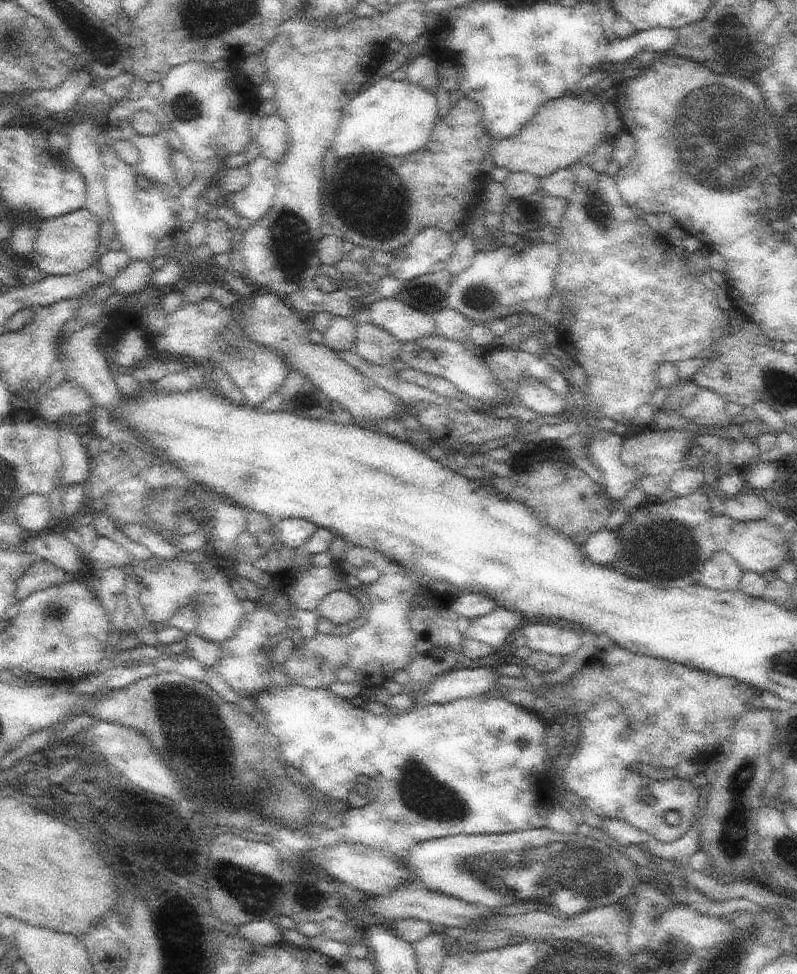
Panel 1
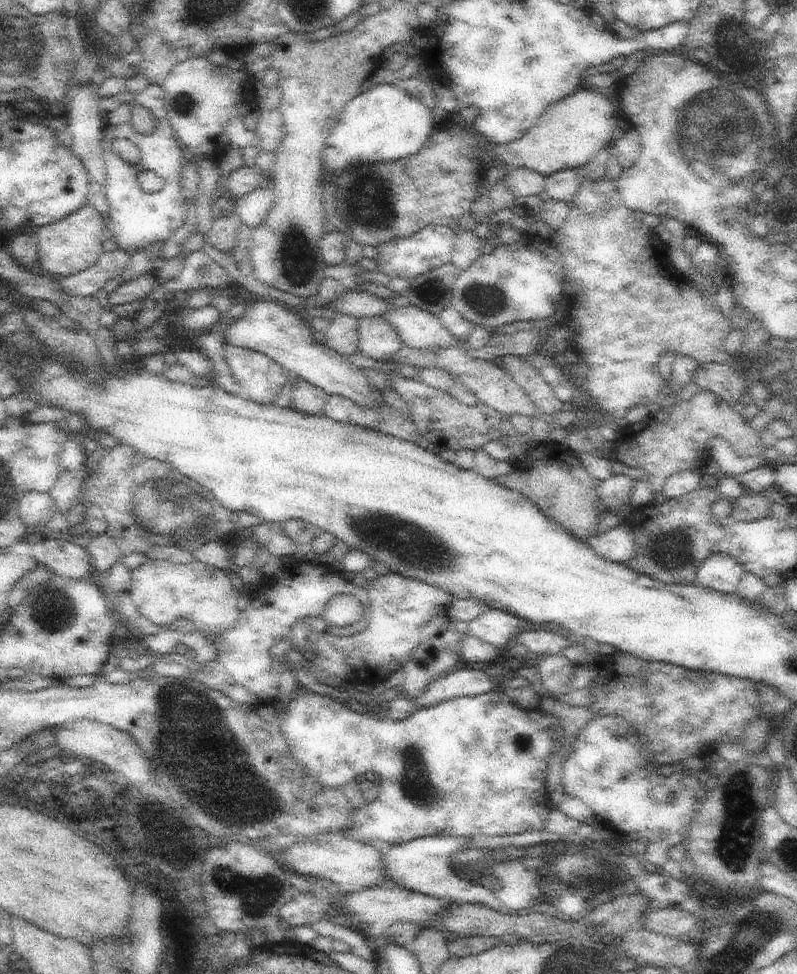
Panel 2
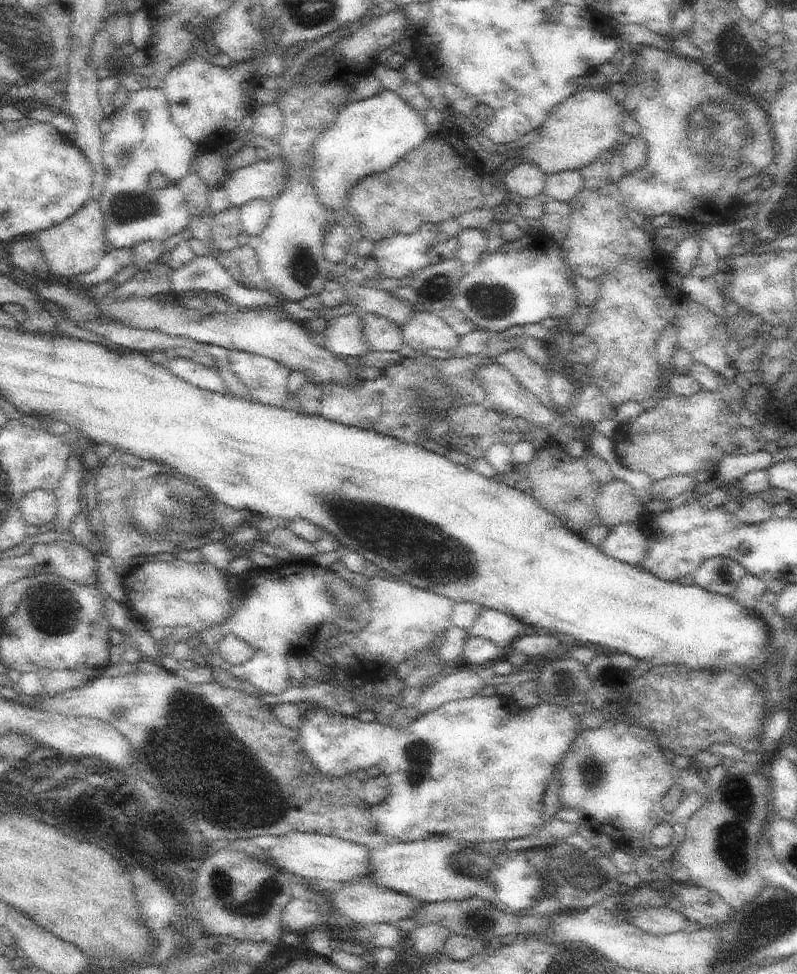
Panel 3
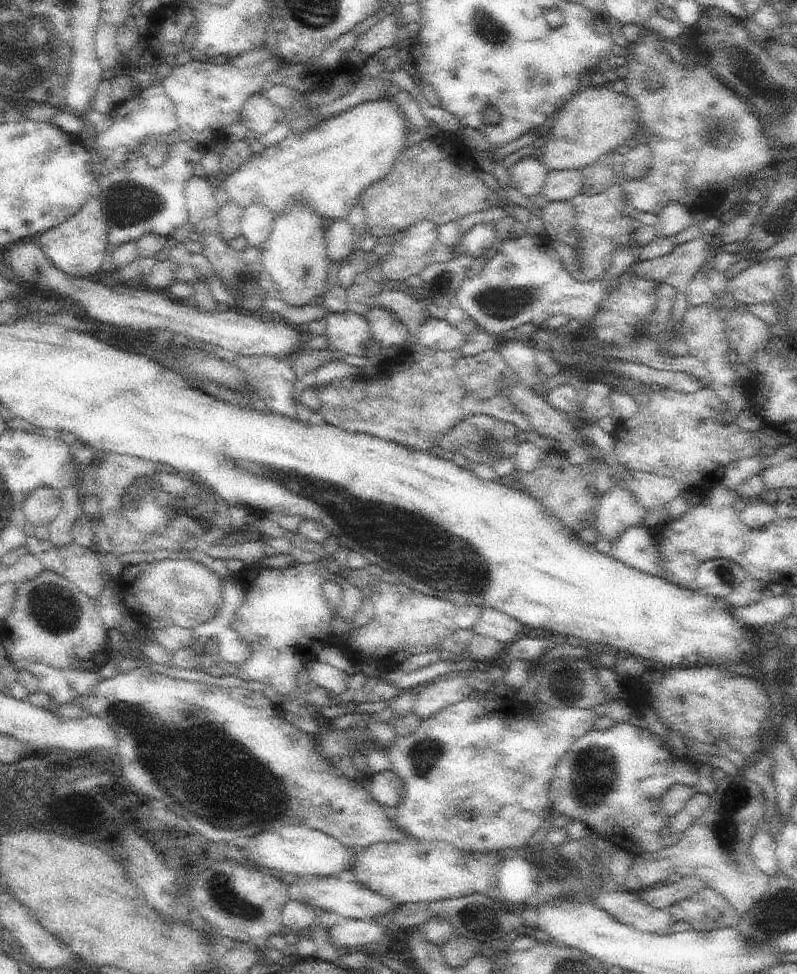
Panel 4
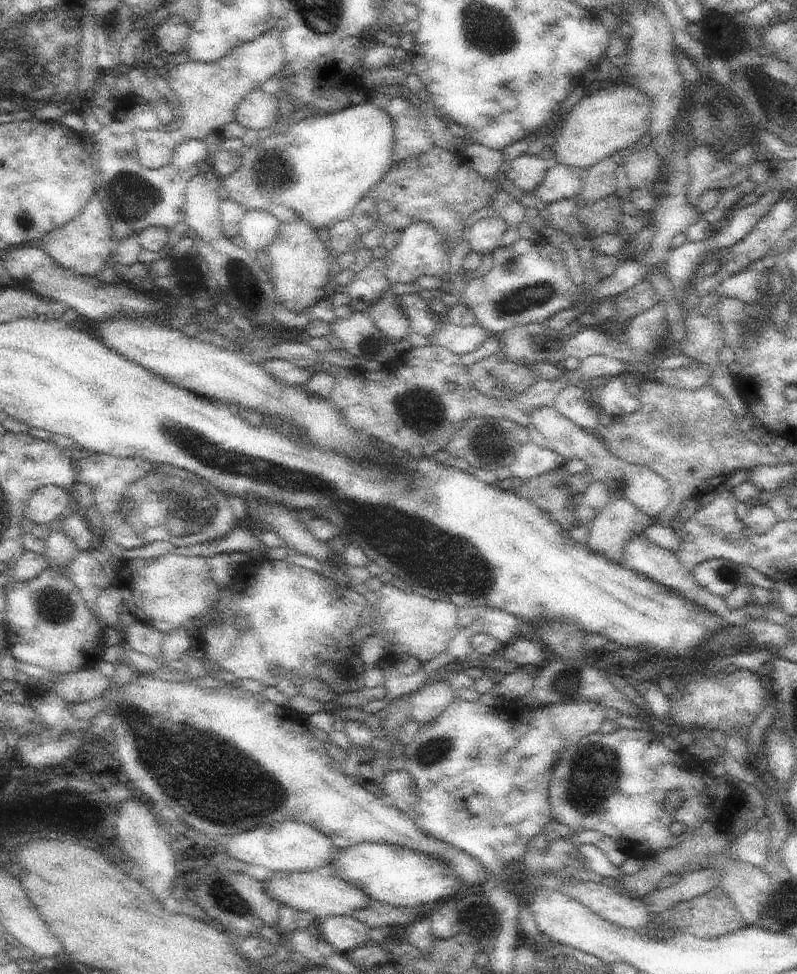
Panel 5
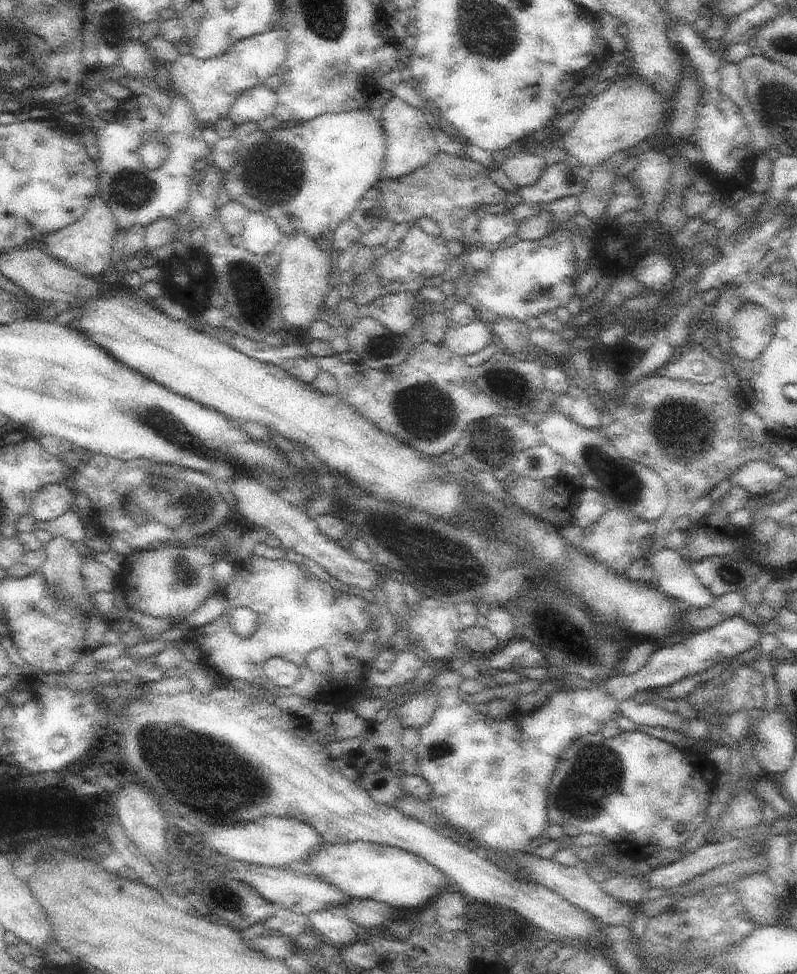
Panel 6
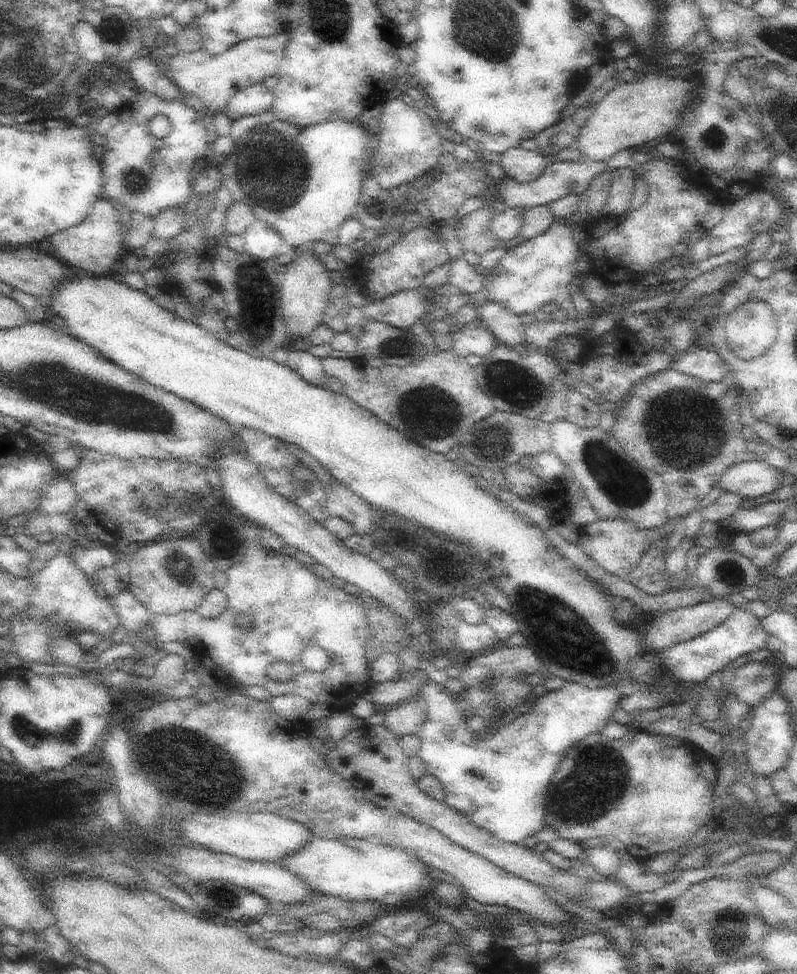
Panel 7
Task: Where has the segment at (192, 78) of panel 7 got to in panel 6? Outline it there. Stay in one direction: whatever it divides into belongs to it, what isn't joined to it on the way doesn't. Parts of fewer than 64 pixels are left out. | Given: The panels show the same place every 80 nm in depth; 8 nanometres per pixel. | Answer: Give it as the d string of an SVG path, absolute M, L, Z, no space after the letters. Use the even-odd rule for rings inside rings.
M276 28L238 41L216 58L204 60L192 53L179 55L176 61L168 63L170 86L191 104L201 128L215 125L227 116L238 95L277 74L287 57L287 36L288 31Z

